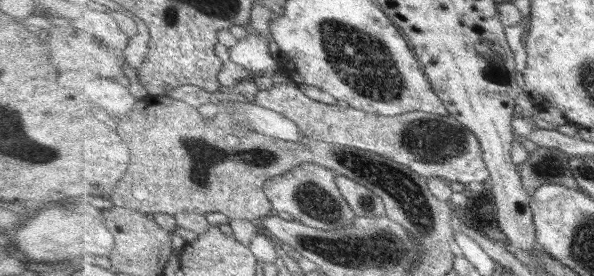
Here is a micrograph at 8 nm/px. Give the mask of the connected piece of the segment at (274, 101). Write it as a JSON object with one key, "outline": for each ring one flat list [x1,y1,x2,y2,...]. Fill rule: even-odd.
{"outline":[[276,83,271,89,258,91,255,103,286,116,300,127,302,135,327,143,352,146,388,157,408,166,424,179,440,177,462,185,490,184,491,172,484,162,483,146,476,134,452,117,414,111,396,117,366,113,352,106,343,108,312,100,300,85]]}

